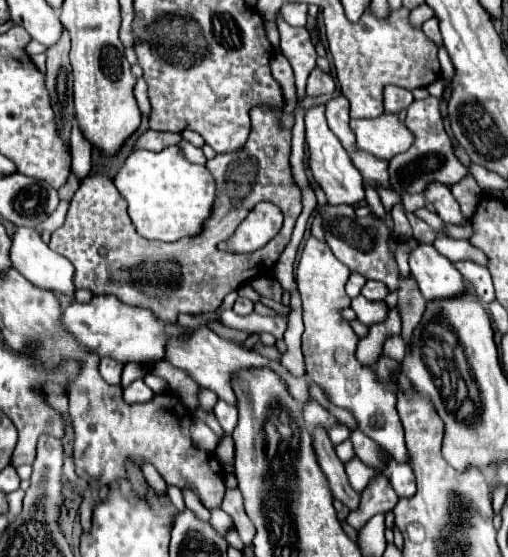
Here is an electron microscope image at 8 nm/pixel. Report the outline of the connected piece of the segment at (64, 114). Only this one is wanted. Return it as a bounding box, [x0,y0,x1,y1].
[46,30,74,144]

